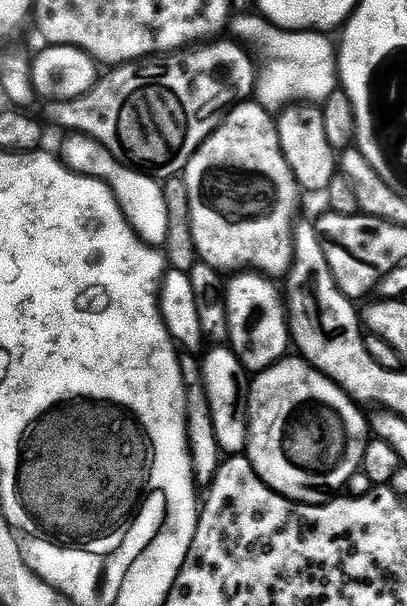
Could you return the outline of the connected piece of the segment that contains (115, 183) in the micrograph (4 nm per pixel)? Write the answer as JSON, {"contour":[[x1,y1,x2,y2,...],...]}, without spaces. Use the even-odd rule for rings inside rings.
{"contour":[[77,133,69,136,70,140,60,150,61,158,67,167,79,171,93,179,99,179,101,183,109,187,112,194,119,201,121,210,126,212,126,221,133,227,134,234,138,235,143,243,151,249,165,248,170,229,169,205,166,200,165,186,159,180,149,176,144,171,130,166,129,163,114,155,104,145,100,145,95,139,87,135]]}

